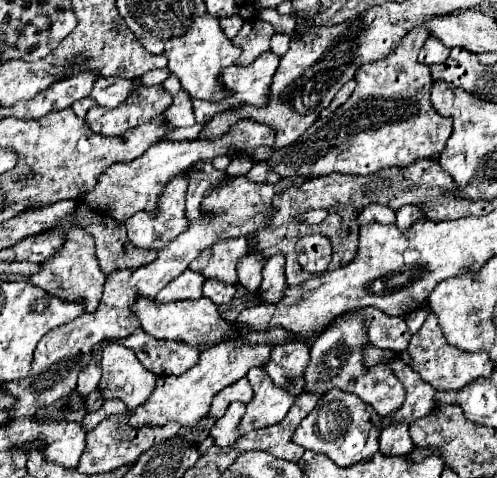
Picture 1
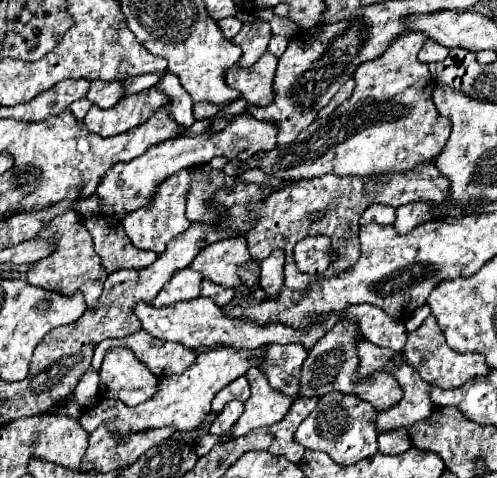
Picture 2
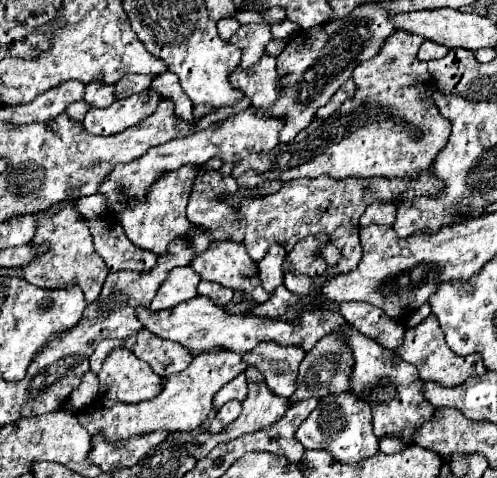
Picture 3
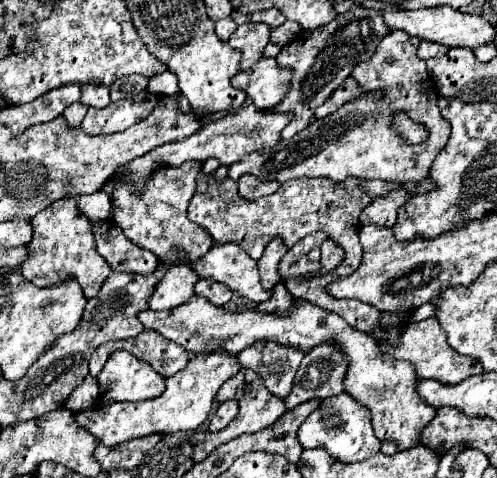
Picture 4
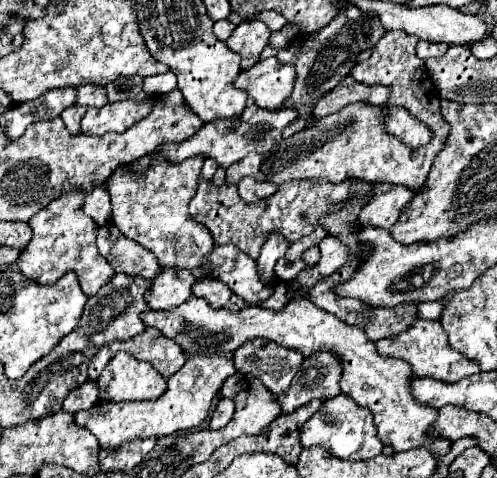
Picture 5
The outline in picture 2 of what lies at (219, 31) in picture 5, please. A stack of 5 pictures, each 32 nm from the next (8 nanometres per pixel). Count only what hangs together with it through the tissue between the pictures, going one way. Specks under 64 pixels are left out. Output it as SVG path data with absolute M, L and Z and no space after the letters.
M234 16L234 18L224 18L224 20L220 20L218 24L220 24L222 34L224 34L228 40L232 40L232 38L240 32L240 28L242 28L242 22L240 22L236 16Z

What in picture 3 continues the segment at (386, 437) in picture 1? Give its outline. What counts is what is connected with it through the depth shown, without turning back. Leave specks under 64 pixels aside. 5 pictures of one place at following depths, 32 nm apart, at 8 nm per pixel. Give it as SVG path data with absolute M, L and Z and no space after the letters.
M380 438L380 452L384 454L396 454L400 450L404 450L408 446L404 446L404 440L402 438Z

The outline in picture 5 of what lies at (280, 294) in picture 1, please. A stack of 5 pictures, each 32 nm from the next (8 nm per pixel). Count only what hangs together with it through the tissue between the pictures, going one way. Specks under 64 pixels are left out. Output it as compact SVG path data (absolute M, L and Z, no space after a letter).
M268 236L268 242L264 244L260 258L256 260L262 284L266 284L266 286L272 284L272 280L276 278L274 266L278 262L278 258L282 258L286 254L286 250L288 250L288 242L284 242L282 236Z

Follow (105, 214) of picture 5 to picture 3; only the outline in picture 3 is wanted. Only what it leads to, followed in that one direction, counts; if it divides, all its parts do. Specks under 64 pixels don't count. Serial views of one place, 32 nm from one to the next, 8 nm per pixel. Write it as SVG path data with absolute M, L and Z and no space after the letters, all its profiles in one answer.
M100 194L80 198L80 200L76 200L74 206L76 206L78 212L82 212L82 216L86 220L90 220L92 216L104 216L104 214L108 214L106 206L104 206L104 196L100 196Z

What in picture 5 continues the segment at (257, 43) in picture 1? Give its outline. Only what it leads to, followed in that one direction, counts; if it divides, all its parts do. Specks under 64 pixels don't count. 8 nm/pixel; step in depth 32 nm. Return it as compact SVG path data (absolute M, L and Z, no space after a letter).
M248 20L248 22L242 22L240 26L236 26L236 30L232 32L232 36L226 44L228 44L228 48L232 48L234 52L238 52L242 56L242 62L240 62L242 70L248 70L260 60L260 54L262 54L264 46L268 44L268 38L270 38L270 30L264 22Z

